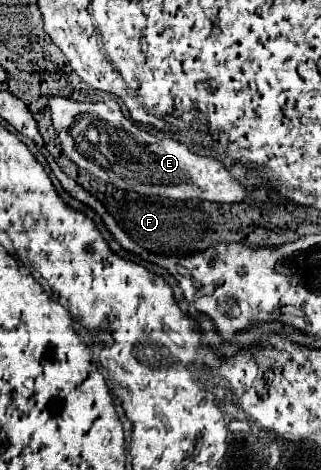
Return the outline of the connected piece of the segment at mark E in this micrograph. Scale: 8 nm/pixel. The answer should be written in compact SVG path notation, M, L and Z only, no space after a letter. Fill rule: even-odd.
M49 95L51 121L59 135L63 153L105 183L119 189L135 191L139 195L161 195L171 199L199 199L215 203L241 203L247 199L243 185L239 185L221 161L199 157L183 143L171 137L157 137L131 119L123 117L117 101L73 101Z

